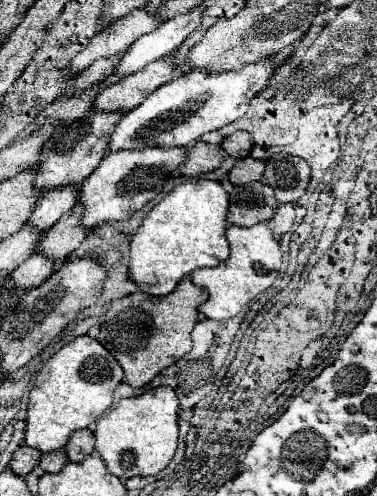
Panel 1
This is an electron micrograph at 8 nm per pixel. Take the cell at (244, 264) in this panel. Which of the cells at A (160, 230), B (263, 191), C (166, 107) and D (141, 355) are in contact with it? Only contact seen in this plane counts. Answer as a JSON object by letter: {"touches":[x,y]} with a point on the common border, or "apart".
{"A":{"touches":[219,262]},"B":{"touches":[247,226]},"C":"apart","D":{"touches":[202,288]}}

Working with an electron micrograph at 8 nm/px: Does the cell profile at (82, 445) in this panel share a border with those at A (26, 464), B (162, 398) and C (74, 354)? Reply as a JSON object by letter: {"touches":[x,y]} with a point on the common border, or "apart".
{"A":"apart","B":{"touches":[95,439]},"C":{"touches":[72,433]}}

